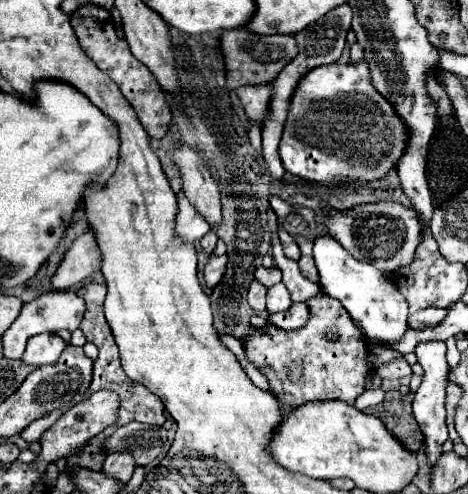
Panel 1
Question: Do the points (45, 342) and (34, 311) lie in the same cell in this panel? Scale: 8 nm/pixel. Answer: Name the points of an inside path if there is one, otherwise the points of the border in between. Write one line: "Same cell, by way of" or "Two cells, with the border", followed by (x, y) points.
Two cells, with the border (21, 359), (22, 355), (24, 354), (24, 351), (26, 350), (28, 339), (31, 339), (32, 337), (39, 335), (40, 333), (56, 334)

